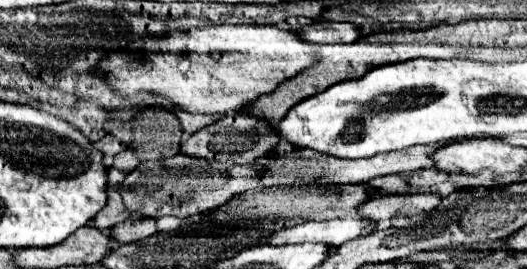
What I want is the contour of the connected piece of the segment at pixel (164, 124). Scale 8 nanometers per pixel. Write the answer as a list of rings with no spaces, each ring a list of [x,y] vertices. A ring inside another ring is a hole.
[[[161,107],[153,109],[151,115],[139,113],[137,121],[109,121],[105,129],[107,133],[123,139],[131,149],[135,149],[141,161],[177,155],[183,135],[181,121],[171,111],[165,111]]]

